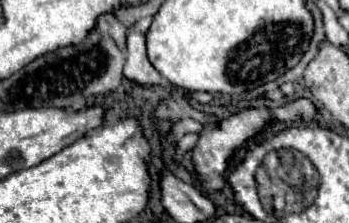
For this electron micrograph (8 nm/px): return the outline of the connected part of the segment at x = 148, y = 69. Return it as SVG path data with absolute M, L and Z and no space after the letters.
M128 32L126 48L128 48L126 54L128 58L124 64L124 76L132 82L146 84L146 86L160 84L162 74L158 74L158 70L152 66L146 54L146 36L140 32Z

